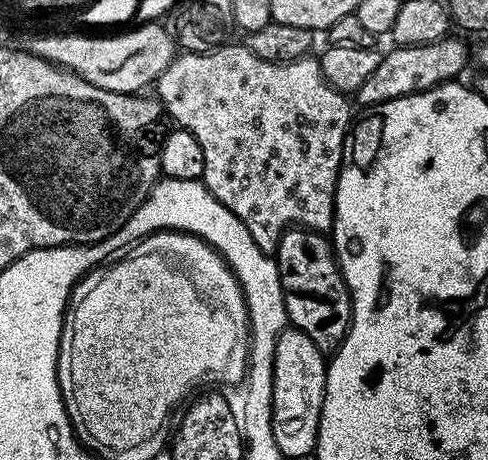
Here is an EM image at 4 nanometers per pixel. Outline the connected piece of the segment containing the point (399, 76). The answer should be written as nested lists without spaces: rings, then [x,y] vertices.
[[[448,37],[446,39],[438,39],[432,43],[425,45],[417,45],[416,47],[395,47],[391,49],[388,55],[384,54],[380,58],[377,69],[373,69],[373,77],[369,77],[369,81],[365,81],[365,85],[361,85],[361,89],[357,93],[357,99],[367,103],[363,105],[374,105],[384,103],[390,99],[397,97],[405,97],[412,95],[418,91],[427,91],[430,87],[436,87],[438,83],[445,83],[456,78],[455,75],[467,63],[467,47],[459,39]]]

